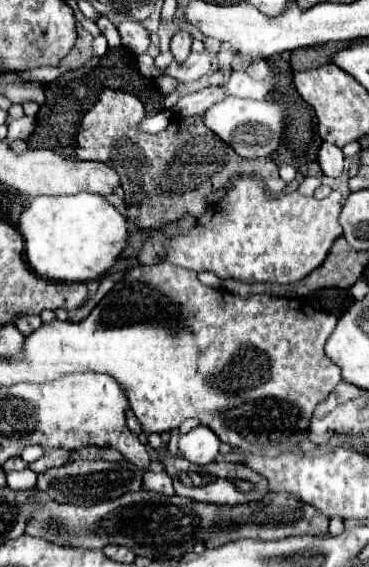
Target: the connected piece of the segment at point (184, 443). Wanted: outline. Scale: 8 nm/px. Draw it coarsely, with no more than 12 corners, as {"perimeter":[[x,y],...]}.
{"perimeter":[[203,425],[179,437],[187,461],[215,461],[219,437]]}

